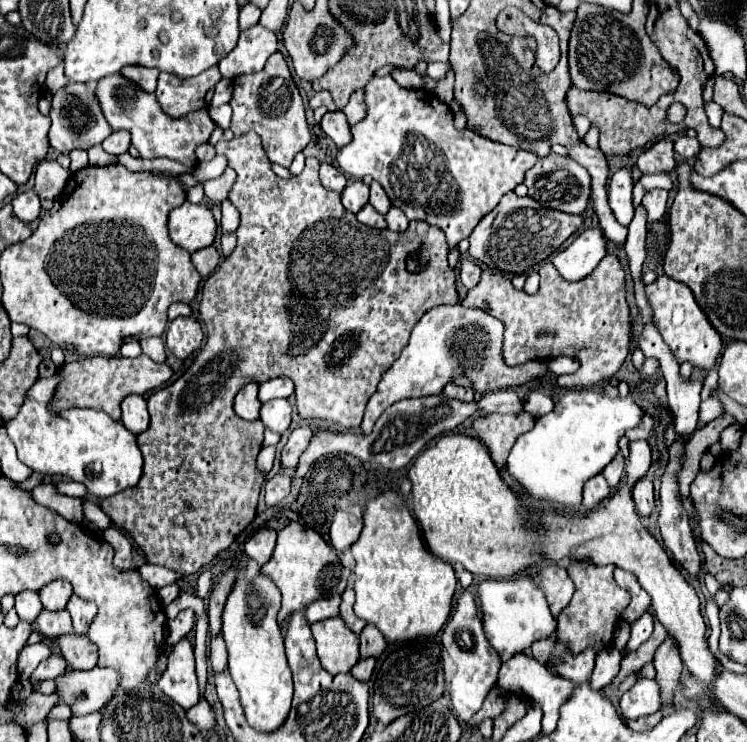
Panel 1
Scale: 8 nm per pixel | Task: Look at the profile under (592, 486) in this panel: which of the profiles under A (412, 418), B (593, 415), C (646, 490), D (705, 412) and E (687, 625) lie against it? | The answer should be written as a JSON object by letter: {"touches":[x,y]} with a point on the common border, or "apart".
{"A":"apart","B":{"touches":[583,486]},"C":"apart","D":"apart","E":{"touches":[600,503]}}

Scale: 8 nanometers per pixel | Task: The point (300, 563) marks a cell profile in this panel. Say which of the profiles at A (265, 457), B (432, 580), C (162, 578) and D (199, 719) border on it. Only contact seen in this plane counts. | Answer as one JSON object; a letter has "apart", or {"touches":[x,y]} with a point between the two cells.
{"A":"apart","B":{"touches":[332,546]},"C":"apart","D":"apart"}

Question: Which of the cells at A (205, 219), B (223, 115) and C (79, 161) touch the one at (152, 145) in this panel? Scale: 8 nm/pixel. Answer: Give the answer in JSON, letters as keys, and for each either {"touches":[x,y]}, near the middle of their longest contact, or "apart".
{"A":"apart","B":{"touches":[210,116]},"C":"apart"}

